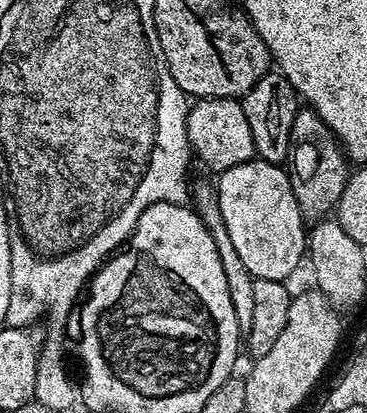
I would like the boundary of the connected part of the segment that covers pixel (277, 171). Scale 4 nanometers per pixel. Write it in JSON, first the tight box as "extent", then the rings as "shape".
{"extent":[215,160,306,282],"shape":[[[253,160],[229,170],[219,171],[218,178],[220,182],[215,183],[216,198],[219,200],[222,220],[226,224],[226,232],[230,232],[230,240],[234,243],[234,249],[238,251],[242,264],[246,264],[253,278],[279,282],[288,280],[299,268],[300,261],[304,262],[306,258],[306,220],[298,208],[298,200],[294,196],[287,169],[274,162]]]}

